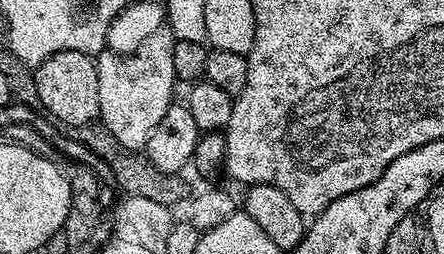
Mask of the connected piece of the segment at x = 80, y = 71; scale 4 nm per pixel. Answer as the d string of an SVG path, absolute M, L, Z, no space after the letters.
M76 50L52 54L33 69L36 91L45 114L55 121L64 122L68 128L78 128L98 120L100 110L100 82L98 66L91 57Z

